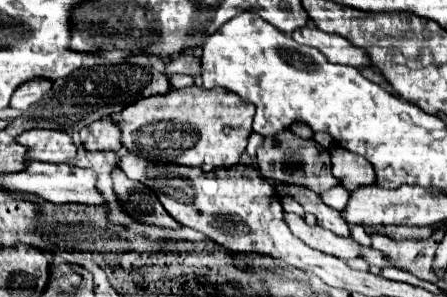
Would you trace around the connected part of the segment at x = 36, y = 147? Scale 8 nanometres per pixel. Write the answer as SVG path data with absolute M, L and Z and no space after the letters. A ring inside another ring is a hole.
M30 129L18 135L18 143L28 149L26 159L30 161L68 163L76 157L76 147L66 131Z

